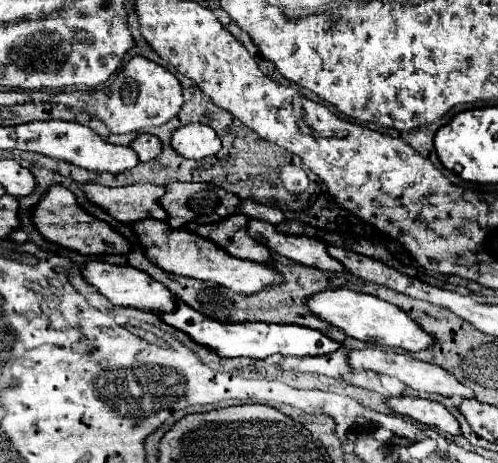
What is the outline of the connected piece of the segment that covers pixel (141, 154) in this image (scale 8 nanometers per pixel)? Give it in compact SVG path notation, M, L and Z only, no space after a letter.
M140 134L130 146L134 148L134 152L138 154L138 158L142 162L148 162L150 158L156 158L160 154L160 148L162 148L160 140L154 134Z

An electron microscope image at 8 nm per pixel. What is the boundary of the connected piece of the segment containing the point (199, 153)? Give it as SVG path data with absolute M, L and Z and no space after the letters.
M186 124L174 132L170 146L182 158L202 160L206 156L214 156L220 150L220 138L206 124Z

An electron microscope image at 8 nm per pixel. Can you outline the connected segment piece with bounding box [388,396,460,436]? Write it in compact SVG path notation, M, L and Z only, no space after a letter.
M400 396L400 398L388 398L388 408L392 412L398 412L400 416L408 416L420 424L438 428L446 434L460 434L458 420L440 404L426 398L412 398L412 396Z

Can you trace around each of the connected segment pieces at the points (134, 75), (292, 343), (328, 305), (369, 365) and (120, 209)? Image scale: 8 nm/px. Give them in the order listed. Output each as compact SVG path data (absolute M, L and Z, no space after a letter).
M134 56L126 62L126 66L118 72L116 80L110 86L102 90L64 92L58 94L58 102L64 102L66 106L74 106L92 116L98 116L114 134L126 134L166 124L180 112L184 98L182 98L182 86L172 72L168 72L166 68L144 56Z
M176 302L174 312L154 312L160 316L162 322L168 326L186 332L194 342L214 350L218 356L224 358L236 358L236 356L246 356L246 358L268 358L272 354L282 354L282 356L310 356L310 354L330 354L338 350L338 344L330 338L326 338L318 330L310 330L306 326L274 326L274 324L264 324L264 322L242 322L242 324L222 324L212 318L206 318L204 314L198 314L194 308L186 306L184 302Z
M346 288L324 290L324 292L314 294L306 302L306 308L320 320L340 328L344 334L348 334L356 340L362 340L362 342L372 342L372 344L390 346L390 348L402 348L406 352L420 352L434 344L430 334L426 334L408 314L398 310L394 304L382 302L380 298L374 298L370 294L360 294L360 292L346 290Z
M364 348L364 350L352 350L348 354L348 364L356 370L364 368L364 370L374 370L378 374L386 374L386 376L394 376L398 380L402 380L406 386L418 390L418 392L436 392L442 396L460 396L460 398L474 398L472 390L462 386L460 382L456 382L456 378L448 372L442 370L436 364L428 364L428 362L420 362L410 358L410 354L394 354L392 350L372 350L372 348Z
M78 184L86 194L88 202L104 208L118 222L138 222L146 218L166 220L166 212L158 206L158 198L162 196L162 186L156 184L130 184L108 188L102 184Z

